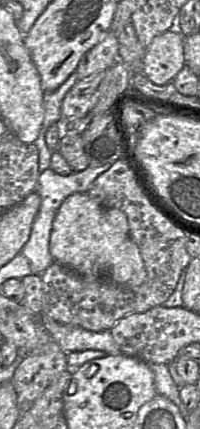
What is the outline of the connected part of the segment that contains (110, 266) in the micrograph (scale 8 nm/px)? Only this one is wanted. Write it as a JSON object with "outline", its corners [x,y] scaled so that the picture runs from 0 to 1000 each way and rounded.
{"outline":[[[365,450],[310,471],[265,513],[245,585],[270,611],[400,641],[520,639],[645,669],[700,667],[735,648],[695,578],[650,555],[630,501],[510,480],[435,450]]]}

